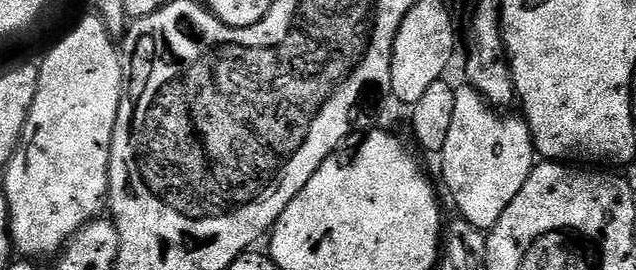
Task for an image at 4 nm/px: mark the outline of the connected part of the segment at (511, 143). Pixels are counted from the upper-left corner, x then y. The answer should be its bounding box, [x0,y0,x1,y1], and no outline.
[437,89,536,232]

